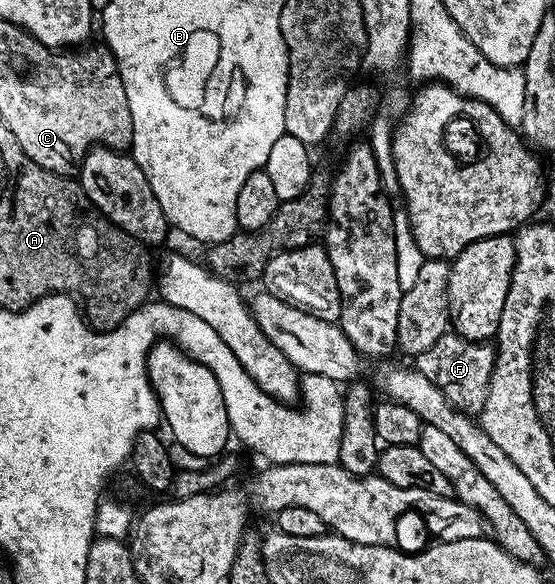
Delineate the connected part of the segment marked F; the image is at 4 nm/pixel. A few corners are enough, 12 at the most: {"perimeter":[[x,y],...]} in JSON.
{"perimeter":[[447,333],[413,366],[457,411],[481,416],[496,351]]}

